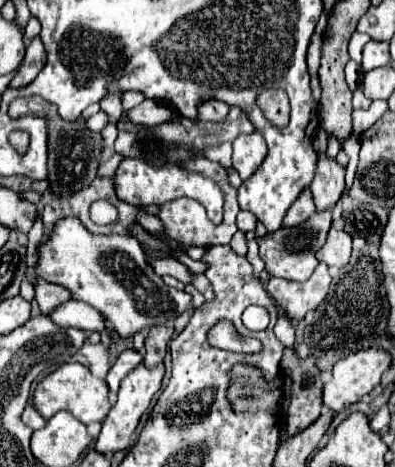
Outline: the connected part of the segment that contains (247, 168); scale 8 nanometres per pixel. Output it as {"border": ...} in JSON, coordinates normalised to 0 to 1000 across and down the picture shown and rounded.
{"border":[[[641,281],[630,289],[605,289],[590,302],[590,358],[610,383],[635,379],[676,332],[676,310],[666,293]]]}

